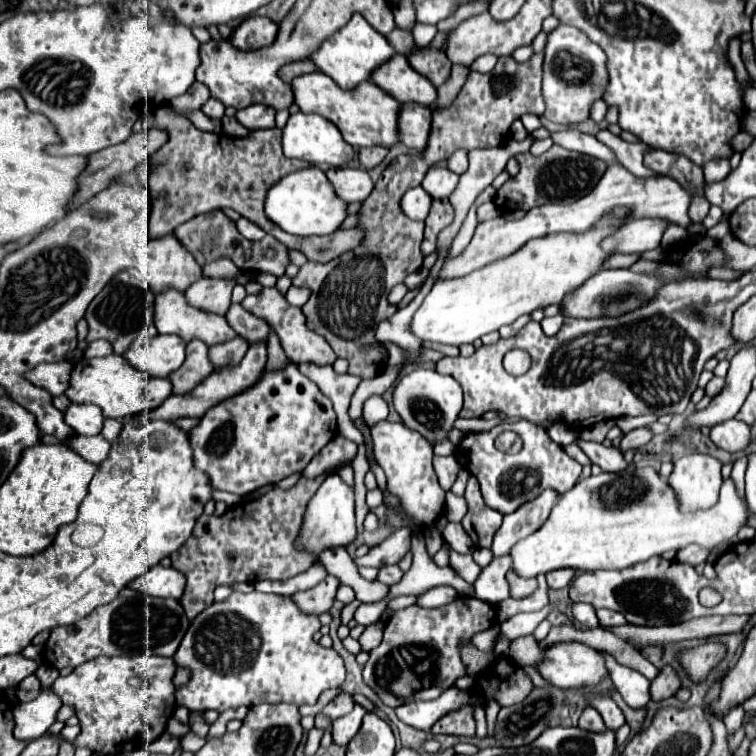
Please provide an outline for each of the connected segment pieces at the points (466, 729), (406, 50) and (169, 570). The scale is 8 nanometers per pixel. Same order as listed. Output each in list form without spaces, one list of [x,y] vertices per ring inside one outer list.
[[[462,707],[446,717],[442,717],[440,721],[434,723],[432,727],[432,735],[444,733],[444,735],[464,735],[464,737],[474,737],[474,719],[472,719],[472,709],[470,707]]]
[[[396,28],[390,35],[386,35],[386,39],[388,39],[388,43],[402,55],[410,55],[412,49],[416,47],[412,33],[407,30]]]
[[[156,565],[154,569],[148,569],[142,577],[132,581],[130,587],[136,591],[142,591],[146,595],[152,595],[152,597],[180,599],[184,593],[184,587],[186,587],[186,577],[180,571],[176,571],[174,567]]]

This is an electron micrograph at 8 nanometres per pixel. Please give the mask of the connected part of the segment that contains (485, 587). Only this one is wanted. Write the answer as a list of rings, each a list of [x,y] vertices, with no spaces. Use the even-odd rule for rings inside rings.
[[[494,557],[488,567],[484,567],[476,579],[476,591],[480,601],[500,603],[510,597],[510,587],[506,581],[506,571],[512,567],[512,557]]]

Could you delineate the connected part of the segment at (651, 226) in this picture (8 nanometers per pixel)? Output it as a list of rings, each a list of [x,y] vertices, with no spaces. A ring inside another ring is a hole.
[[[636,219],[622,227],[614,237],[606,239],[602,247],[606,251],[618,251],[618,253],[642,253],[648,249],[660,247],[662,233],[670,221],[666,219]]]

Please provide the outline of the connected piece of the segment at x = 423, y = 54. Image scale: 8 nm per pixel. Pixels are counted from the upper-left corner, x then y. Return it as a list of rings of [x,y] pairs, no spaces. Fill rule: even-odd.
[[[424,49],[416,51],[408,57],[412,69],[416,69],[420,75],[424,75],[434,87],[440,87],[448,77],[452,63],[440,49]]]

